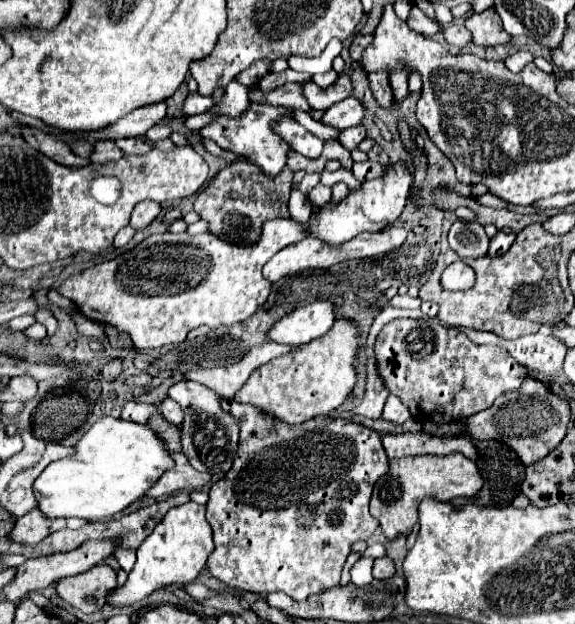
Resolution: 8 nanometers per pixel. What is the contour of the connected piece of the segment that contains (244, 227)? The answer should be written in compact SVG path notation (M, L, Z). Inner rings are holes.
M237 161L225 167L211 181L211 185L197 197L195 213L209 223L211 233L239 245L249 245L257 241L263 221L289 217L287 201L289 201L291 181L293 181L293 171L289 167L285 167L277 177L267 177L261 173L257 165Z

